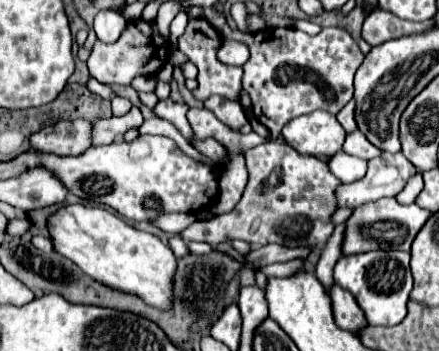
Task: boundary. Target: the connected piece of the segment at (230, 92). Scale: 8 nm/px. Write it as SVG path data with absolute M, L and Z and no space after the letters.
M196 17L196 19L190 19L188 25L186 25L186 31L178 37L178 49L198 67L198 87L192 89L192 95L198 99L198 101L206 101L208 97L212 95L220 95L220 97L226 97L226 99L234 99L238 101L240 99L240 93L242 93L242 67L234 67L234 65L226 65L218 59L218 51L222 47L222 37L210 27L210 23L204 19L204 17Z

